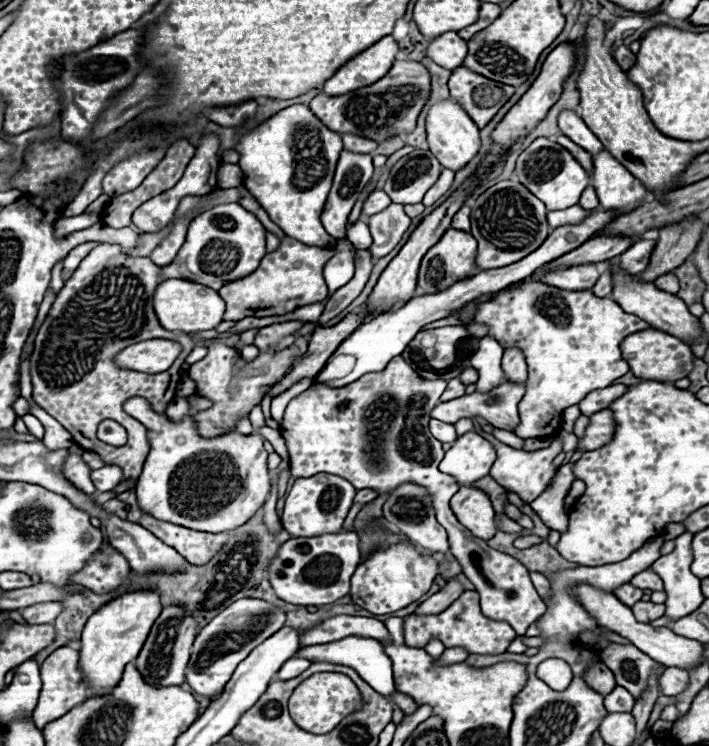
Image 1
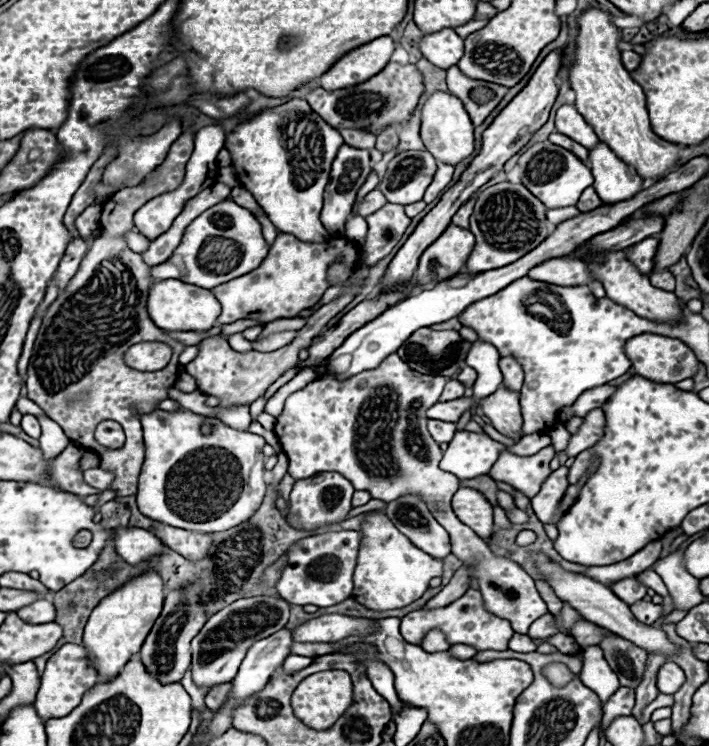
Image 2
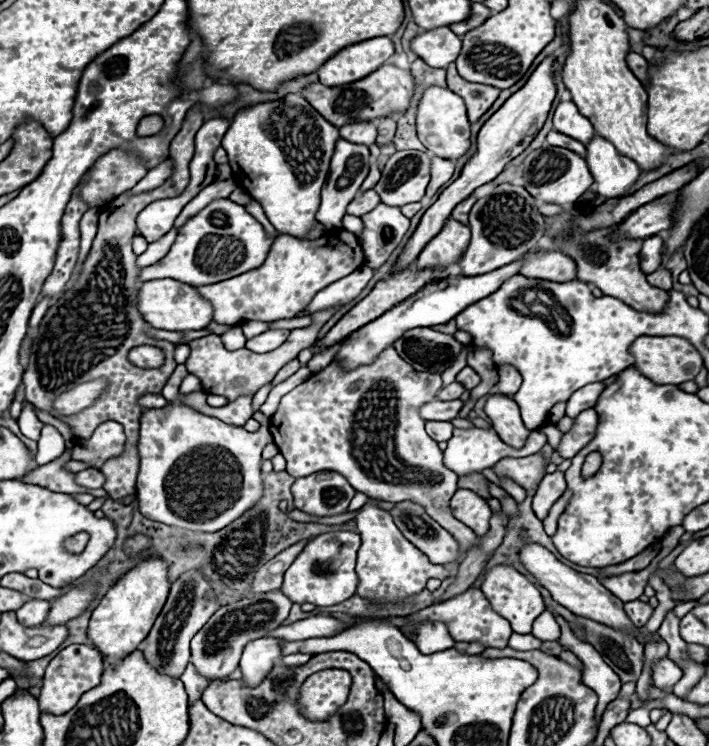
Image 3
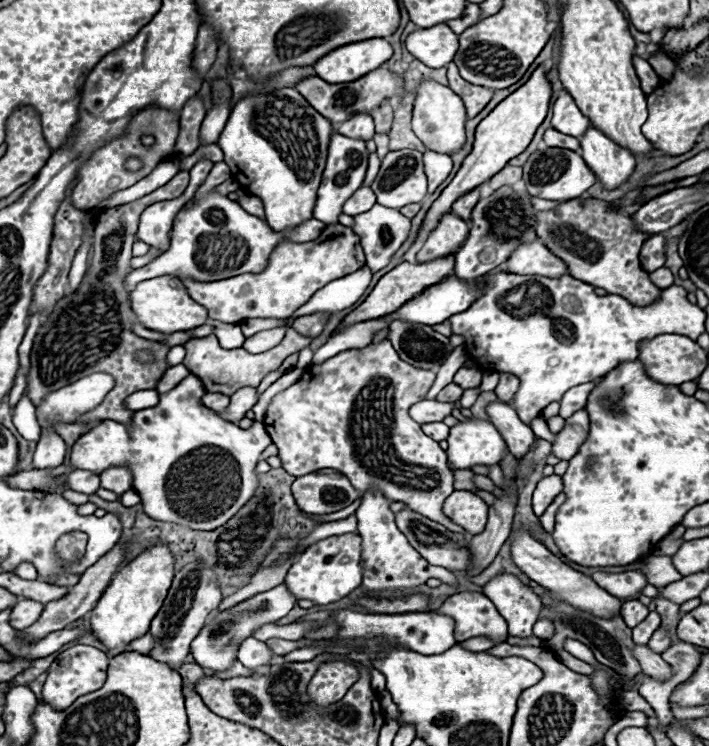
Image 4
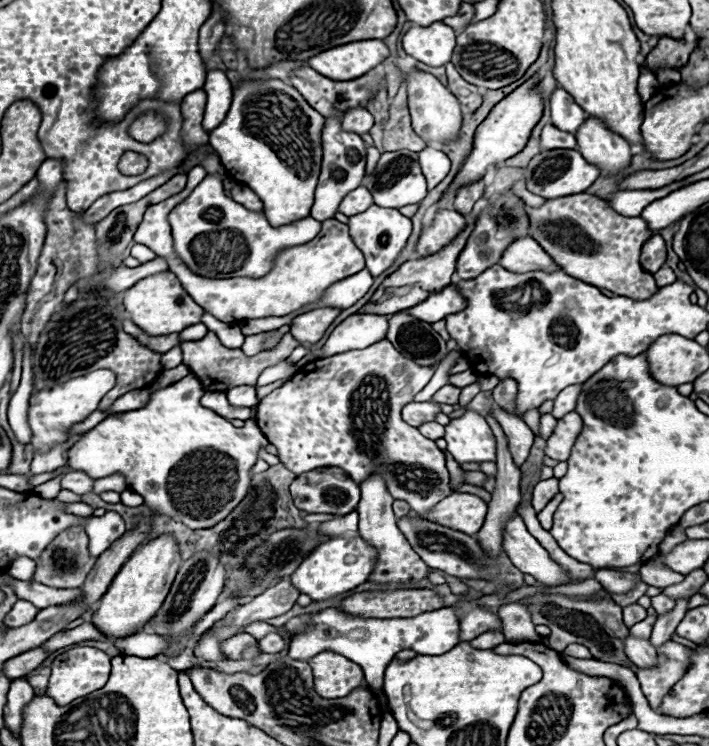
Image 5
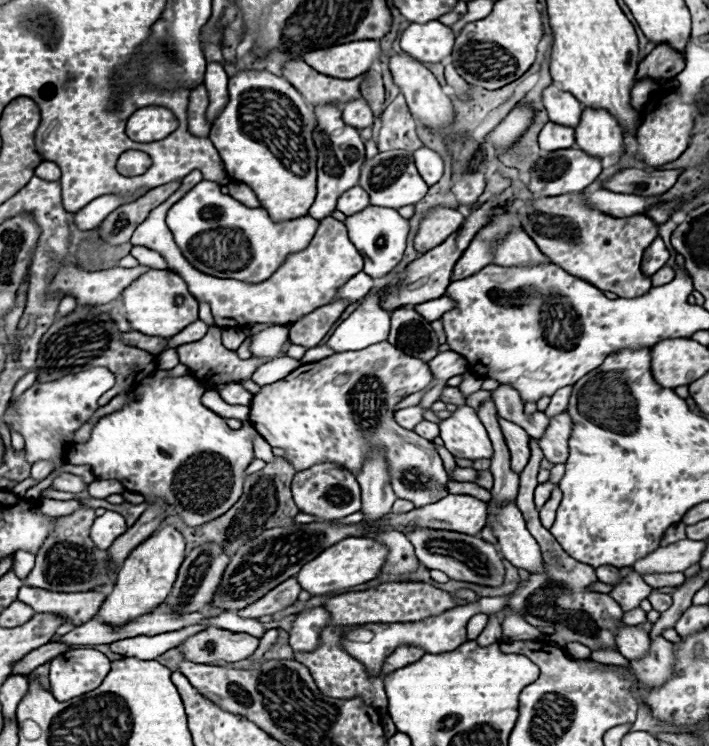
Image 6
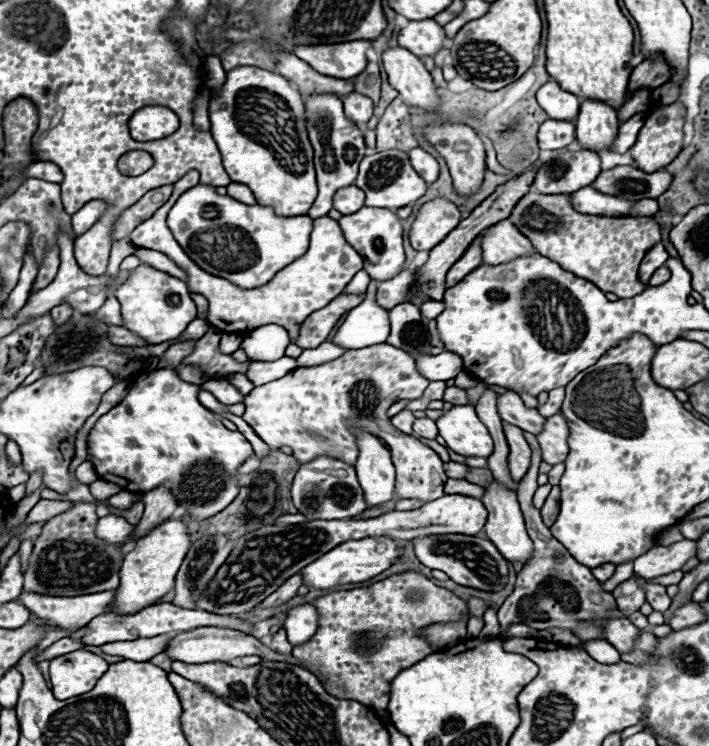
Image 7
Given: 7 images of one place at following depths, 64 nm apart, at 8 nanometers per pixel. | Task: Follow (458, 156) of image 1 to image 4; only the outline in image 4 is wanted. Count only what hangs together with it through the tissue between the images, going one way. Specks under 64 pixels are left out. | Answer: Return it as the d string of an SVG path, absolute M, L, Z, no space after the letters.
M422 80L418 84L416 98L414 98L414 110L412 110L412 130L424 142L428 150L436 150L442 154L452 154L460 150L462 144L466 142L464 118L466 118L464 102L448 86L442 86L436 80Z

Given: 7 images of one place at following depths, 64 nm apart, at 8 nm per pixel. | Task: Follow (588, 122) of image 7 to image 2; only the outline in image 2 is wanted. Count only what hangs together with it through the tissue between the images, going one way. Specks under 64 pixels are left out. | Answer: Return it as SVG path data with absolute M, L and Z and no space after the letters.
M598 142L588 156L590 170L594 176L594 190L604 204L616 204L636 196L642 190L642 178L638 172L624 164L604 142Z

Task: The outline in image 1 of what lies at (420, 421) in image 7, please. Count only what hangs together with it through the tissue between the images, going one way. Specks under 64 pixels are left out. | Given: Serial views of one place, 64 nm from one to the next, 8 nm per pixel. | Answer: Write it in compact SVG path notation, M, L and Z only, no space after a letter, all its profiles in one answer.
M430 420L430 432L440 442L454 442L456 440L454 424L446 424L446 422L440 422L440 420Z

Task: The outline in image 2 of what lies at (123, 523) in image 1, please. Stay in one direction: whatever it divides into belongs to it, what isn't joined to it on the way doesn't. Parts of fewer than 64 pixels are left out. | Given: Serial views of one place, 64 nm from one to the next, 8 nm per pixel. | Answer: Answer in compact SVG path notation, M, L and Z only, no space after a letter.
M116 528L116 550L128 564L138 564L150 560L152 556L164 552L160 540L142 528Z

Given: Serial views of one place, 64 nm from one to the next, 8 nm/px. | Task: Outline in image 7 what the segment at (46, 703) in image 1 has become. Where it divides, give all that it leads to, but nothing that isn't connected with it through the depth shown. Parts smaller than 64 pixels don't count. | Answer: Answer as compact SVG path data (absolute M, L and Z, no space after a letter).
M76 650L50 660L52 692L58 700L68 700L90 692L100 676L108 670L108 662L88 650Z

